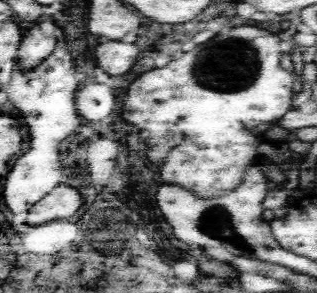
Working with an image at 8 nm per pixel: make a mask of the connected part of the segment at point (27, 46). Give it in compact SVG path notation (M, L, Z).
M32 26L30 30L24 32L20 50L18 50L18 58L26 68L34 68L34 64L40 64L46 56L52 54L56 40L46 38L44 32L40 30L40 26Z

